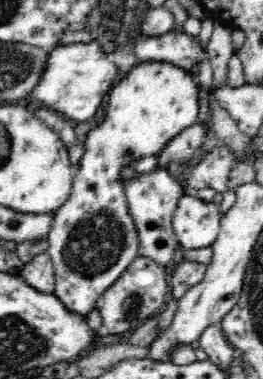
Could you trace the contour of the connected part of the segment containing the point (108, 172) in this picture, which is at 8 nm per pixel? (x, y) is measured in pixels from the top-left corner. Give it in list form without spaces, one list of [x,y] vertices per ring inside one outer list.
[[[138,62],[128,74],[112,87],[104,118],[91,127],[83,138],[84,152],[80,159],[68,200],[55,210],[47,234],[47,253],[55,268],[54,294],[72,313],[88,316],[100,296],[140,257],[139,238],[134,219],[129,213],[124,192],[125,180],[120,169],[144,156],[158,156],[164,146],[186,127],[198,123],[199,87],[193,76],[180,66],[167,62]]]

